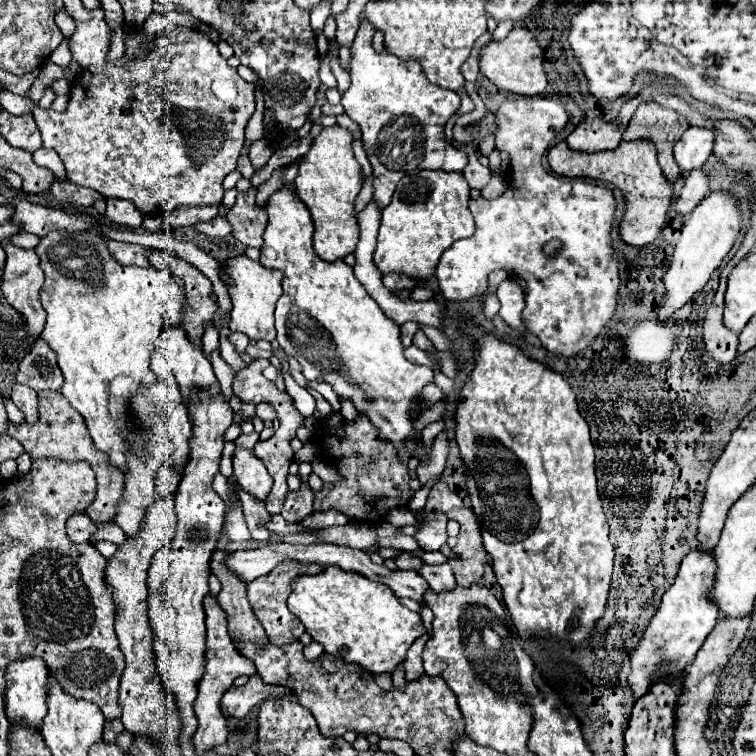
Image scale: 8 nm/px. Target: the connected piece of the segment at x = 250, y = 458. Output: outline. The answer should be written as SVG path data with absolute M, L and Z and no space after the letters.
M236 446L232 462L234 462L234 476L242 484L242 488L264 502L266 494L272 488L272 478L268 476L266 466L254 456L252 450L242 446Z

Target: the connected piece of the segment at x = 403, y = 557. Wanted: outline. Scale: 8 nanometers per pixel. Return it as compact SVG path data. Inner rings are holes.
M408 552L400 554L400 556L398 556L394 562L396 562L396 566L398 566L398 568L402 568L402 570L404 570L404 568L408 568L408 570L414 570L414 568L418 568L420 564L424 564L420 558L414 558L414 556L410 556Z

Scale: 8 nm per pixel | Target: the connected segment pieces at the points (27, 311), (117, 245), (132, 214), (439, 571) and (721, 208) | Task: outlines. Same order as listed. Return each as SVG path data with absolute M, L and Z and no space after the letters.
M6 244L4 250L6 250L8 258L6 258L4 274L2 274L2 292L8 300L8 304L26 322L26 340L36 342L40 338L42 330L44 330L44 320L46 320L46 312L44 312L44 308L40 304L40 298L38 298L38 292L40 292L42 282L44 282L40 260L38 260L34 250L24 250L24 248L18 248L18 246L12 246L12 244Z
M104 238L106 244L108 244L108 250L112 252L112 256L124 264L124 266L130 266L130 264L136 264L136 266L150 266L148 260L146 260L146 254L150 252L150 248L144 248L144 246L136 246L136 244L126 244L126 242L114 242L110 238Z
M106 198L106 220L122 224L126 228L138 228L142 226L144 214L128 200L120 198Z
M424 564L422 568L416 570L434 592L442 592L448 588L456 588L456 580L452 576L452 570L448 568L448 564L438 564L438 566L428 566Z
M724 190L712 192L686 218L680 240L676 242L670 266L662 278L666 290L664 290L662 302L656 308L656 316L660 322L668 322L676 310L692 302L698 296L698 292L706 286L712 272L722 264L724 256L734 246L734 240L738 238L738 232L740 232L740 220L742 220L742 212L738 202L732 196L728 196Z

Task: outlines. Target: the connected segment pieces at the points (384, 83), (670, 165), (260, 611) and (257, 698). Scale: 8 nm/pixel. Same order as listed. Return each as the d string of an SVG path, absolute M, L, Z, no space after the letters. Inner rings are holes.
M362 24L356 32L354 44L350 48L352 52L352 70L350 88L342 94L342 106L346 114L360 126L362 130L362 144L368 154L368 160L372 164L372 176L374 176L374 196L378 208L386 208L396 184L404 174L414 174L420 170L464 170L468 156L462 150L456 150L452 144L446 142L444 126L448 118L460 108L460 96L456 92L448 92L444 88L436 88L436 84L428 84L428 78L424 76L420 64L414 60L402 64L396 56L392 56L386 48L376 52L372 48L372 28L368 24Z
M656 102L640 104L636 114L632 116L622 140L650 140L658 152L658 164L668 182L676 182L680 178L680 168L672 156L674 144L688 130L688 122L672 112L664 110L664 106Z
M284 560L268 576L262 576L260 580L254 580L252 584L246 586L252 612L258 618L258 622L262 624L262 628L266 630L270 644L276 644L276 646L292 644L306 632L302 622L288 610L288 604L286 604L286 600L290 596L290 582L300 574L318 574L320 570L322 570L320 564L302 564L302 562L296 562L296 560Z
M254 674L254 676L250 676L250 680L244 686L228 688L228 692L222 698L222 708L236 718L246 718L248 712L254 706L262 704L264 700L282 698L282 696L288 696L288 694L292 694L290 688L280 686L280 684L278 686L266 684L266 682L262 682L262 678L258 674Z

